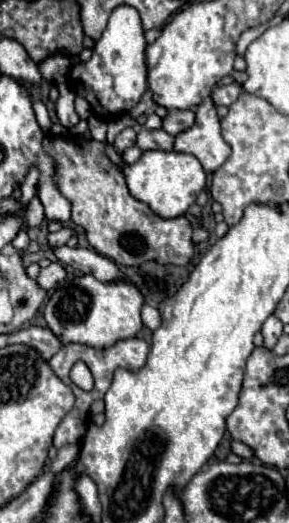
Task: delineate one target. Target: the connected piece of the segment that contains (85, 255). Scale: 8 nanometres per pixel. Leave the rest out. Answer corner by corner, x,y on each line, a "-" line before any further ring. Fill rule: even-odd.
64,245
64,247
56,247
52,251
62,263
72,265
74,269
78,269
82,273
90,273
100,281
114,281
114,279
122,277
120,269
116,267
114,261
110,261
108,257
104,257
92,249
82,249
82,247
70,249

